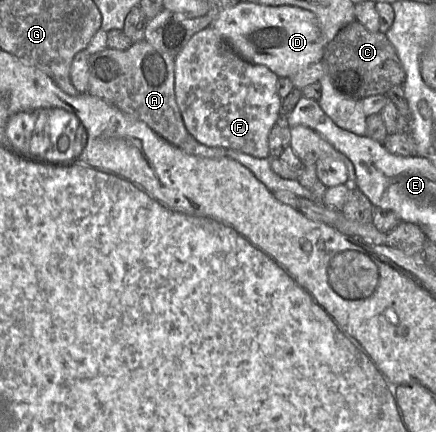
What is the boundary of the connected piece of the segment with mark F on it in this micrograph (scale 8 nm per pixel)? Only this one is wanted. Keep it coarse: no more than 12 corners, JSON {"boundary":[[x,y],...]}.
{"boundary":[[212,26],[175,59],[188,132],[270,158],[279,76]]}

